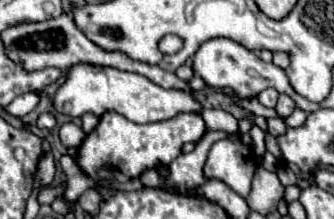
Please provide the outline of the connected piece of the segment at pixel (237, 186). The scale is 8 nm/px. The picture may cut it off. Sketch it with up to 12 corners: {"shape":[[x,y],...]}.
{"shape":[[212,144],[204,176],[242,198],[254,174],[248,146]]}

